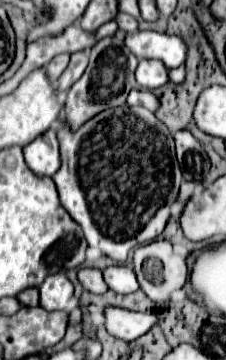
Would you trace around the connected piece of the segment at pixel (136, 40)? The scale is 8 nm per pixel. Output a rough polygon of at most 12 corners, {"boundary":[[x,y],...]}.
{"boundary":[[136,30],[124,44],[136,58],[156,58],[166,68],[184,64],[182,38]]}

